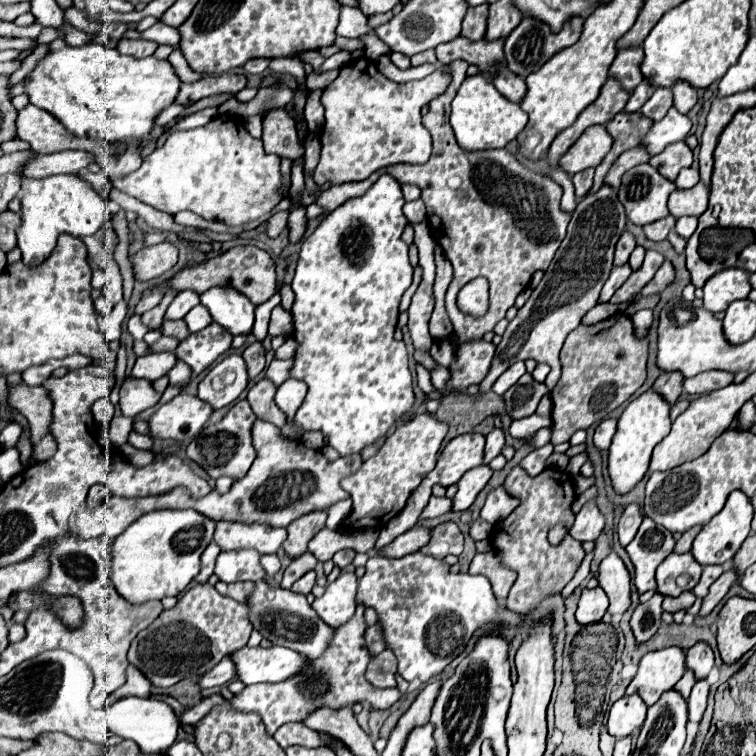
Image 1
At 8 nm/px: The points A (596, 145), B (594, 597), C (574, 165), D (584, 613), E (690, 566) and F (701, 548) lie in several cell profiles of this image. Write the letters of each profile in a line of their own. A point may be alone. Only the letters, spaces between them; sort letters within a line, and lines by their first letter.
A C
B D
E
F

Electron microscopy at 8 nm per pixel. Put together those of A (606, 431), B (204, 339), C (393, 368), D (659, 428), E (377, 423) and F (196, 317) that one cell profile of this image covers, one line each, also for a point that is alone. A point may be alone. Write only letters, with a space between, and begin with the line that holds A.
A
B
C E
D
F

